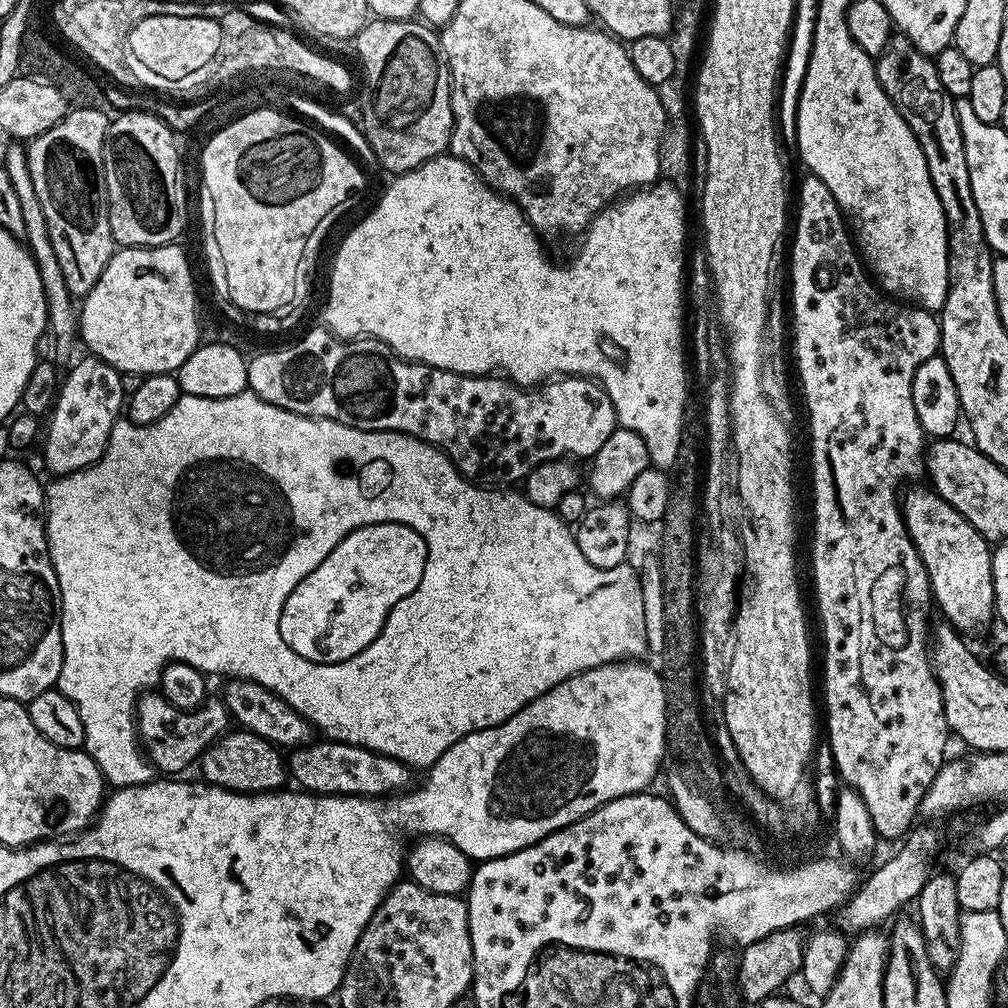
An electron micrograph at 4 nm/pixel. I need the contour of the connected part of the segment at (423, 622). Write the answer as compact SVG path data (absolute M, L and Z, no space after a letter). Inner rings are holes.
M245 390L233 396L218 398L217 400L181 394L178 402L170 410L170 414L158 418L158 422L153 424L135 424L134 421L127 418L117 420L116 425L112 427L108 444L104 447L104 454L96 463L91 464L89 468L71 472L68 476L57 476L51 482L53 484L49 483L46 488L46 527L48 530L48 552L52 556L52 565L56 571L58 586L60 587L60 629L62 630L62 646L64 647L64 661L60 671L58 690L63 696L70 698L70 702L74 702L74 706L82 718L82 730L84 731L83 751L94 758L98 770L113 789L124 788L134 784L147 784L149 780L153 779L153 765L142 751L142 745L136 731L136 702L143 693L157 687L161 670L172 663L173 660L186 662L205 674L217 672L220 676L228 676L227 678L239 678L241 680L258 682L264 688L268 688L274 694L282 697L294 710L298 710L298 714L302 714L311 722L313 729L320 731L321 728L324 731L321 733L325 737L340 740L343 744L353 744L354 746L369 748L378 754L386 754L390 758L402 761L413 770L419 770L419 768L427 770L432 767L432 763L447 748L454 746L454 742L461 740L467 732L480 732L483 728L497 728L502 722L506 722L511 716L518 714L518 710L522 710L527 704L534 702L542 694L546 694L551 688L558 686L562 681L571 678L571 676L576 676L580 672L597 668L603 664L614 664L627 661L629 658L640 658L643 657L640 655L645 655L648 652L646 610L642 602L642 590L644 587L640 585L640 577L635 571L633 573L627 572L627 567L624 564L614 566L613 569L599 569L596 566L592 566L578 548L578 542L576 541L573 529L553 509L534 506L534 502L530 502L527 496L519 491L516 491L517 493L504 492L508 490L497 490L492 486L481 486L479 483L469 480L468 477L463 476L457 470L456 465L453 464L452 459L445 452L441 452L440 449L435 448L432 444L427 444L425 440L408 436L405 432L367 432L361 428L346 426L337 420L321 420L310 416L300 416L297 412L291 412L266 402L261 396L254 395L251 390ZM367 524L405 524L418 534L422 534L422 538L426 538L426 546L430 546L432 560L428 560L428 576L424 576L424 588L420 588L420 592L416 592L416 596L412 596L412 600L398 602L398 606L394 606L394 610L390 610L390 618L388 618L387 626L382 626L382 634L378 634L378 638L374 638L373 644L366 646L366 650L362 650L354 658L350 658L341 664L316 664L313 660L296 656L294 650L290 650L290 646L286 646L286 642L280 633L280 615L284 609L286 598L294 590L294 586L298 586L298 582L302 582L302 578L306 578L306 574L314 571L322 562L322 558L326 558L326 554L330 554L330 550L334 550L334 546L338 546L338 542L342 542L342 538L346 538L346 534L350 534L356 528L361 528Z

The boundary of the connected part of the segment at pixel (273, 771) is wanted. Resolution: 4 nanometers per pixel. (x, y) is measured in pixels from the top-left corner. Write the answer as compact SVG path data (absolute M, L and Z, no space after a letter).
M225 732L200 755L199 768L207 783L231 792L275 792L285 787L286 760L281 749L253 732Z

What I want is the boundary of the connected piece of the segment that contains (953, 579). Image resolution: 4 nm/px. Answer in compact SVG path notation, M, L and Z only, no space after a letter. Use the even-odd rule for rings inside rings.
M931 487L912 488L902 496L902 515L908 536L922 558L928 572L930 591L935 607L944 611L943 619L957 632L969 634L994 620L996 595L992 581L993 549L950 502L946 502Z

